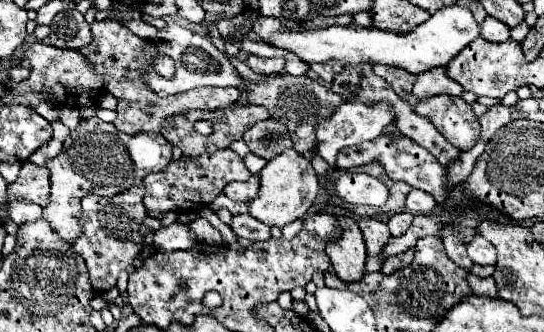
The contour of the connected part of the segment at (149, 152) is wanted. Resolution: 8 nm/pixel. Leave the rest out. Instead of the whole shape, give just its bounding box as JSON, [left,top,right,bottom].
[43,117,173,243]

